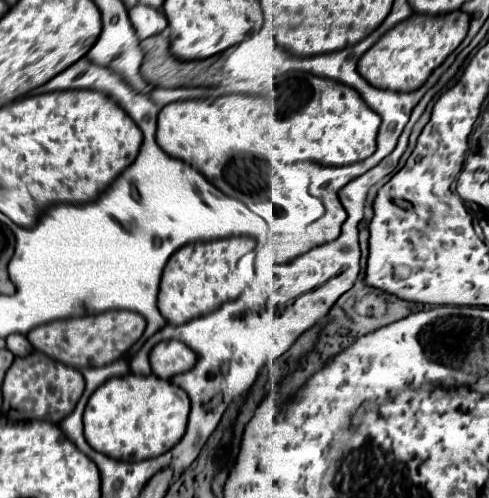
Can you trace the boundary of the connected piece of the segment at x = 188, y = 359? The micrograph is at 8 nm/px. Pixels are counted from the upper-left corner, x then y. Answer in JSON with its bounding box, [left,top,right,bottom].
[150,339,196,379]

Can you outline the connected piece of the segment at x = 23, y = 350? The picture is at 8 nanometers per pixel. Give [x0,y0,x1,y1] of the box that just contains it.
[6,333,32,357]

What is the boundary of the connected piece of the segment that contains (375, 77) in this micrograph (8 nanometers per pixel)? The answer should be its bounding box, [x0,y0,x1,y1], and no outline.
[358,11,470,91]

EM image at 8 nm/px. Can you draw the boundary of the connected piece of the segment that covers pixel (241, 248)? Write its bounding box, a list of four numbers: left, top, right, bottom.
[158,237,256,325]

